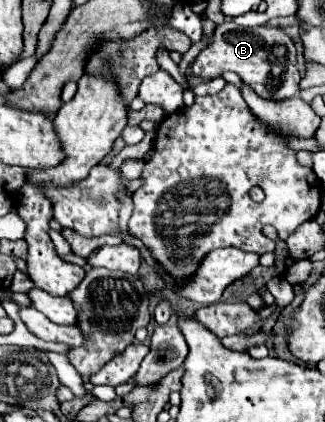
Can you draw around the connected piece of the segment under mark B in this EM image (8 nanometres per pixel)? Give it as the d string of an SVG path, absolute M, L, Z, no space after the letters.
M223 21L213 33L213 43L195 57L191 71L205 81L221 77L225 71L233 71L259 97L271 101L283 101L299 95L301 73L297 69L297 49L283 29L239 27L233 21Z

